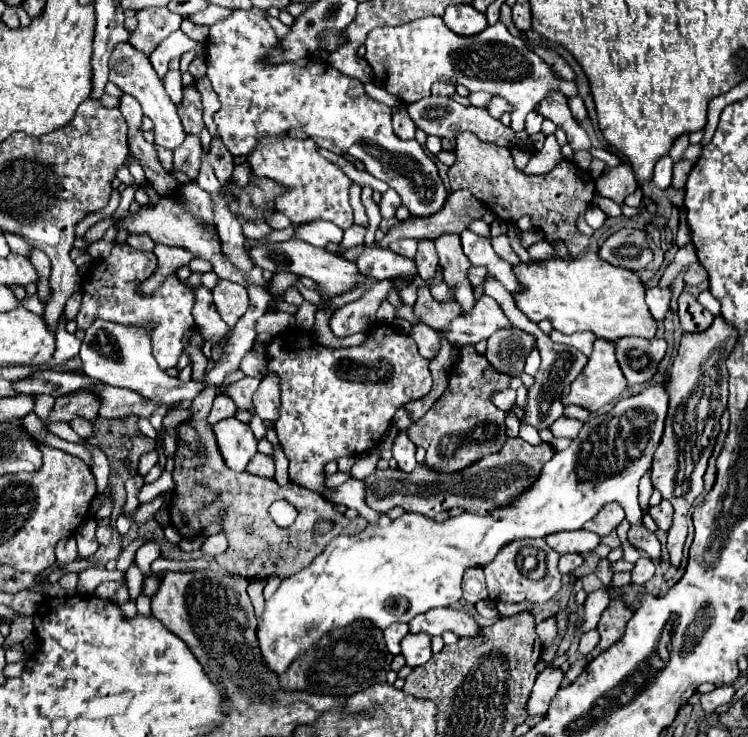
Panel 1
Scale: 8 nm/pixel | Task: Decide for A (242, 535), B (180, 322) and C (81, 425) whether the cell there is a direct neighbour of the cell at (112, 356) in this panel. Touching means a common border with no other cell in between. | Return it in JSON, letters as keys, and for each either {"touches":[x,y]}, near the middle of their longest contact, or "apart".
{"A":{"touches":[197,393]},"B":{"touches":[133,325]},"C":"apart"}

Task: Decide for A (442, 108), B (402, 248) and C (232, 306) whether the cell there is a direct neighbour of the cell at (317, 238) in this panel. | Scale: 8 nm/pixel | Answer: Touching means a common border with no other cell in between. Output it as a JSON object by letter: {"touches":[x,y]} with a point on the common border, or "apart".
{"A":"apart","B":"apart","C":"apart"}

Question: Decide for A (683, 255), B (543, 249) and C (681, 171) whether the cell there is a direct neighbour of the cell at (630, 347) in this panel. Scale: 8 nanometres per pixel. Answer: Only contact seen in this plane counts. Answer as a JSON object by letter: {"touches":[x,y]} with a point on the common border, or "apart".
{"A":"apart","B":"apart","C":"apart"}

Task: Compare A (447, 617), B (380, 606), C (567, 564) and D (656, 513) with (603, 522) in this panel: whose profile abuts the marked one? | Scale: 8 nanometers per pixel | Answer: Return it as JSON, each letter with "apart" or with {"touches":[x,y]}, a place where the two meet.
{"A":"apart","B":{"touches":[603,507]},"C":"apart","D":"apart"}

